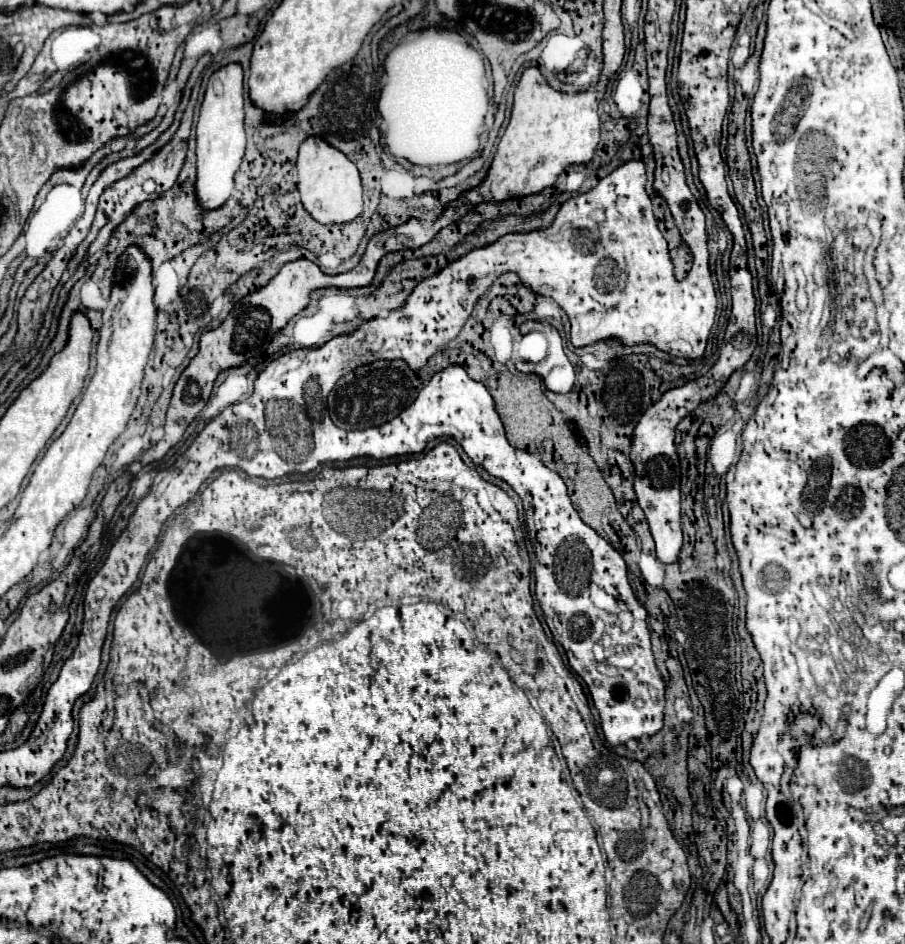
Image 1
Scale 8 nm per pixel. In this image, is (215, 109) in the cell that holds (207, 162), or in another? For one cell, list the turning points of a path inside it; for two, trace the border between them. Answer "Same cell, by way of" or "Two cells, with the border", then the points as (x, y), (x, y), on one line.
Same cell, by way of (209, 160)

